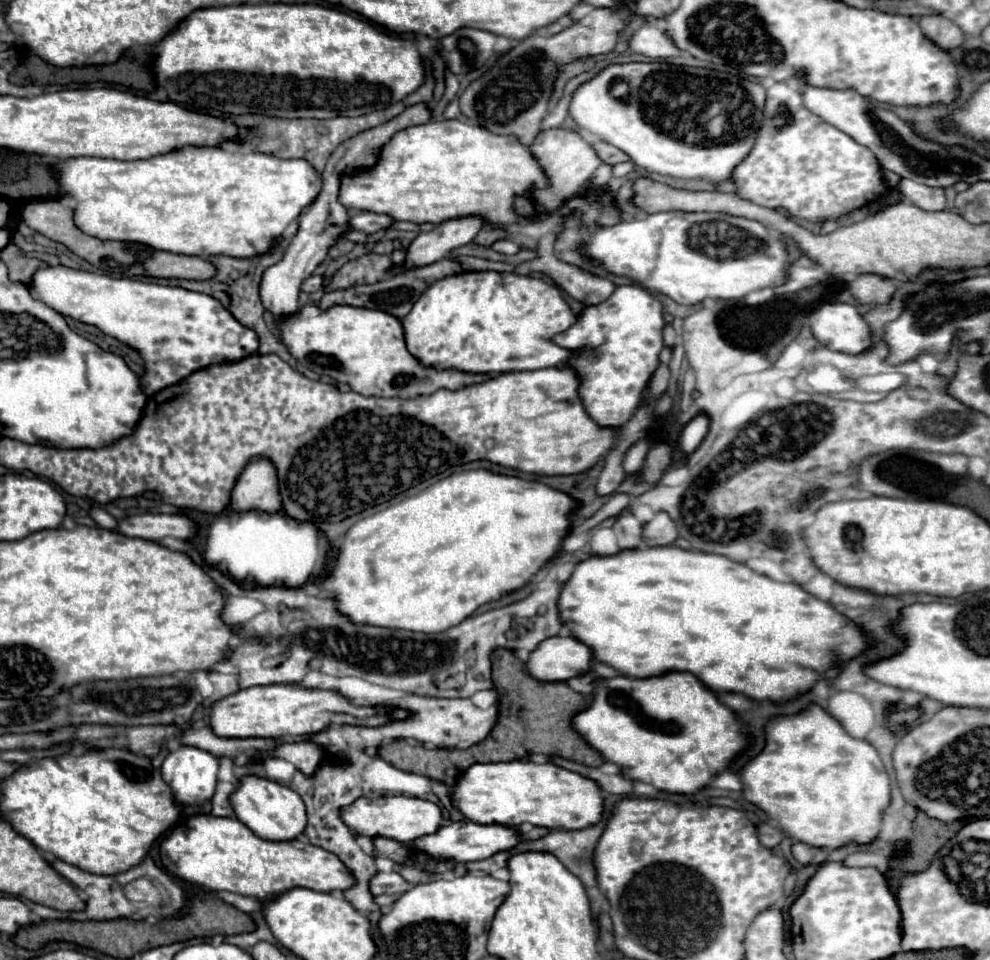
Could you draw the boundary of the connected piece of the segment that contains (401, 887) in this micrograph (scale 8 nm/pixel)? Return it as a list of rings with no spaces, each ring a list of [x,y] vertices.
[[[377,873],[371,883],[369,883],[369,891],[373,895],[401,895],[409,889],[409,883],[399,875],[399,873]]]

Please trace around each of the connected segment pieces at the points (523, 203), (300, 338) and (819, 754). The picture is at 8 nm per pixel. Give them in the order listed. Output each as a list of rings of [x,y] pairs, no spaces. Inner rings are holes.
[[[569,129],[541,131],[539,137],[529,147],[529,151],[535,157],[535,161],[539,163],[539,167],[543,169],[543,173],[547,175],[545,189],[531,187],[525,195],[515,197],[515,201],[513,201],[517,215],[521,215],[529,221],[545,221],[547,217],[555,215],[563,203],[567,203],[569,199],[573,199],[581,191],[581,187],[591,179],[595,169],[601,165],[601,159],[593,151],[593,147],[587,141],[583,141],[579,137],[579,133],[569,131]],[[537,205],[541,205],[545,211],[537,211]]]
[[[309,301],[291,315],[275,317],[275,323],[279,327],[279,341],[297,361],[301,361],[301,365],[339,383],[347,383],[361,395],[409,399],[415,395],[435,393],[443,387],[461,389],[487,379],[487,375],[461,373],[455,369],[437,371],[431,367],[421,367],[405,347],[401,321],[393,315],[383,315],[383,311],[351,305],[321,309],[317,303]]]
[[[811,703],[807,709],[795,713],[795,715],[773,715],[769,717],[769,721],[765,723],[763,727],[765,731],[765,747],[761,749],[761,753],[751,759],[737,775],[739,775],[739,781],[743,785],[743,797],[747,801],[751,801],[753,805],[757,805],[759,809],[763,809],[771,819],[775,819],[779,823],[779,827],[783,827],[783,833],[795,841],[801,841],[801,843],[807,843],[811,847],[823,847],[823,849],[839,849],[843,847],[845,843],[871,843],[879,831],[881,831],[881,815],[885,811],[885,807],[889,805],[889,797],[891,797],[891,789],[889,789],[889,777],[883,769],[883,763],[879,759],[879,753],[875,751],[875,747],[871,747],[871,743],[867,743],[865,739],[857,739],[857,737],[851,737],[843,727],[841,723],[831,717],[823,707]]]

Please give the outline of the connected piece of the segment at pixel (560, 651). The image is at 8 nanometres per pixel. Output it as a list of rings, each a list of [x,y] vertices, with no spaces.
[[[549,637],[529,653],[527,671],[537,681],[567,681],[589,671],[591,649],[573,637]]]

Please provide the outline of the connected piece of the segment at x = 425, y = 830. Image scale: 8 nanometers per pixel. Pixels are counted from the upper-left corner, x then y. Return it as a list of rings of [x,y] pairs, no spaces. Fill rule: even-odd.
[[[373,795],[373,797],[359,797],[355,803],[341,809],[343,823],[363,837],[387,837],[395,839],[399,843],[411,843],[421,835],[435,833],[441,827],[441,809],[431,803],[417,797],[405,797],[405,795]]]

